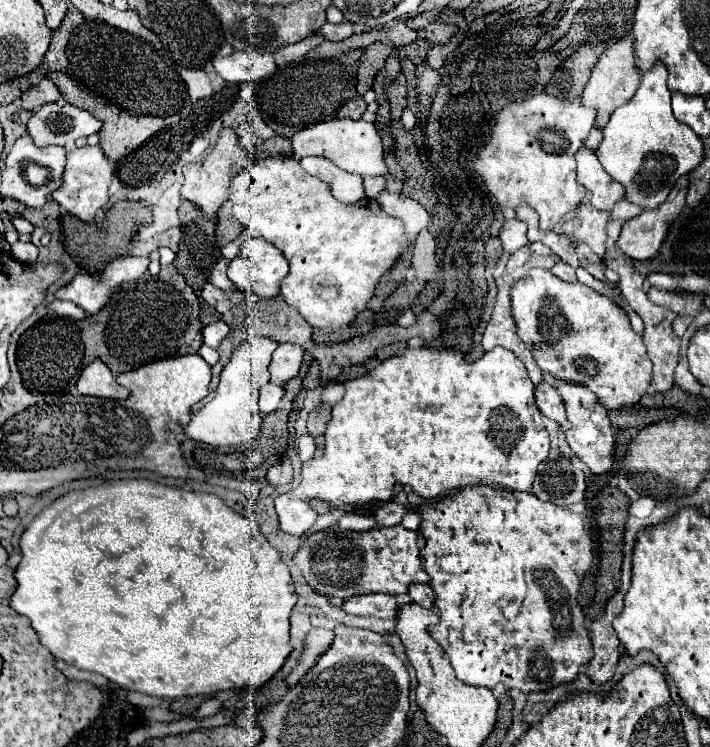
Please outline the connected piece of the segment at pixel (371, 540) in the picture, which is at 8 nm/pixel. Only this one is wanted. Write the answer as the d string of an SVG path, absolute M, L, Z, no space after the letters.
M404 526L372 528L364 532L352 530L320 530L306 536L304 544L294 556L296 566L302 570L304 580L318 592L338 598L350 598L356 594L404 594L412 582L428 582L428 574L422 570L420 548L426 544L424 536Z

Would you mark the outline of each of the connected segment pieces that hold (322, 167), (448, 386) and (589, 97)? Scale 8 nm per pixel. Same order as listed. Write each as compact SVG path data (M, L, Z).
M316 156L302 158L300 164L308 174L326 182L336 200L348 204L348 202L358 202L364 198L364 188L362 188L360 176L340 170L338 166L334 166L326 158L316 158Z
M496 346L472 364L456 348L406 348L400 356L384 360L378 368L344 382L344 386L346 394L332 408L332 418L326 426L324 456L304 462L300 486L276 498L280 530L286 534L304 536L312 528L316 516L310 516L306 498L324 498L344 508L372 500L388 502L396 484L410 486L422 498L436 498L446 490L476 482L530 490L538 466L548 458L550 436L534 402L534 384L522 360L504 346Z
M618 40L610 46L606 46L604 54L600 56L598 64L592 70L592 76L582 92L582 102L584 106L590 106L594 110L598 110L596 116L596 126L606 126L606 122L610 120L612 112L616 108L620 108L622 104L626 104L638 90L640 84L640 70L636 66L636 54L634 54L634 40Z

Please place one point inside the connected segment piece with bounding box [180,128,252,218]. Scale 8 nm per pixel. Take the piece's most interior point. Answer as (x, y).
(209, 181)

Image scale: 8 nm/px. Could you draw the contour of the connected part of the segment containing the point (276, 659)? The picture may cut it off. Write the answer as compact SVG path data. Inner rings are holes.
M148 478L108 480L98 486L72 490L52 504L48 504L24 530L20 538L22 560L16 568L16 590L10 598L10 606L26 616L32 628L38 632L42 646L46 646L56 658L80 670L106 676L110 682L158 698L184 698L196 694L214 694L220 690L246 689L255 691L268 682L294 650L290 644L290 612L298 600L288 566L280 560L278 552L270 546L260 528L246 516L234 512L222 498L204 492L192 492L174 488Z

